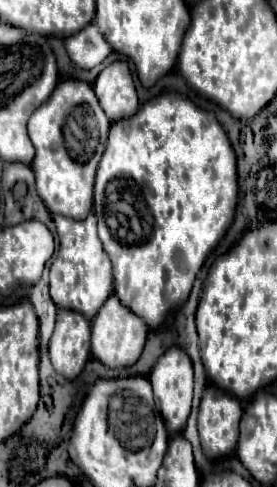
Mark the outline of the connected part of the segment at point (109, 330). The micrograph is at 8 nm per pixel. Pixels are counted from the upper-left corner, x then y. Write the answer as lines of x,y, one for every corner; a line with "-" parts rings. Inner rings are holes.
115,294
101,306
99,314
93,318
91,322
91,354
93,358
97,358
101,364
105,364
107,368
127,368
133,366
145,346
147,340
147,326
143,326
143,322
139,322
139,318
135,318
135,314
131,314
131,310
127,310
119,298
115,298

